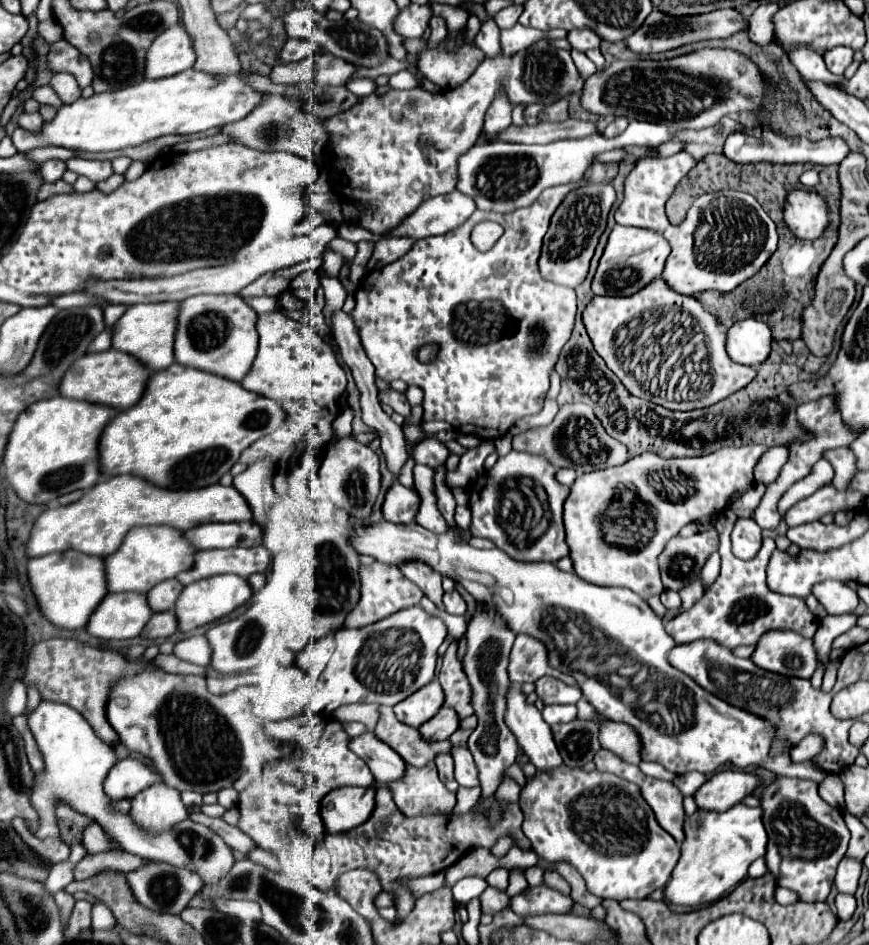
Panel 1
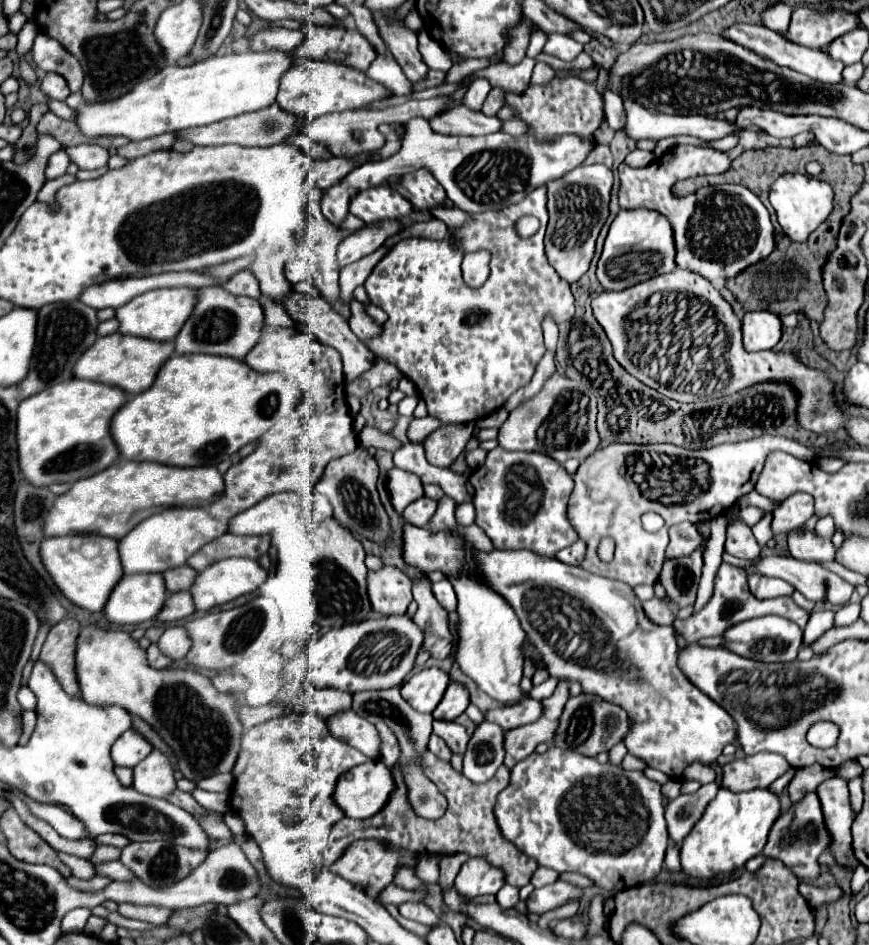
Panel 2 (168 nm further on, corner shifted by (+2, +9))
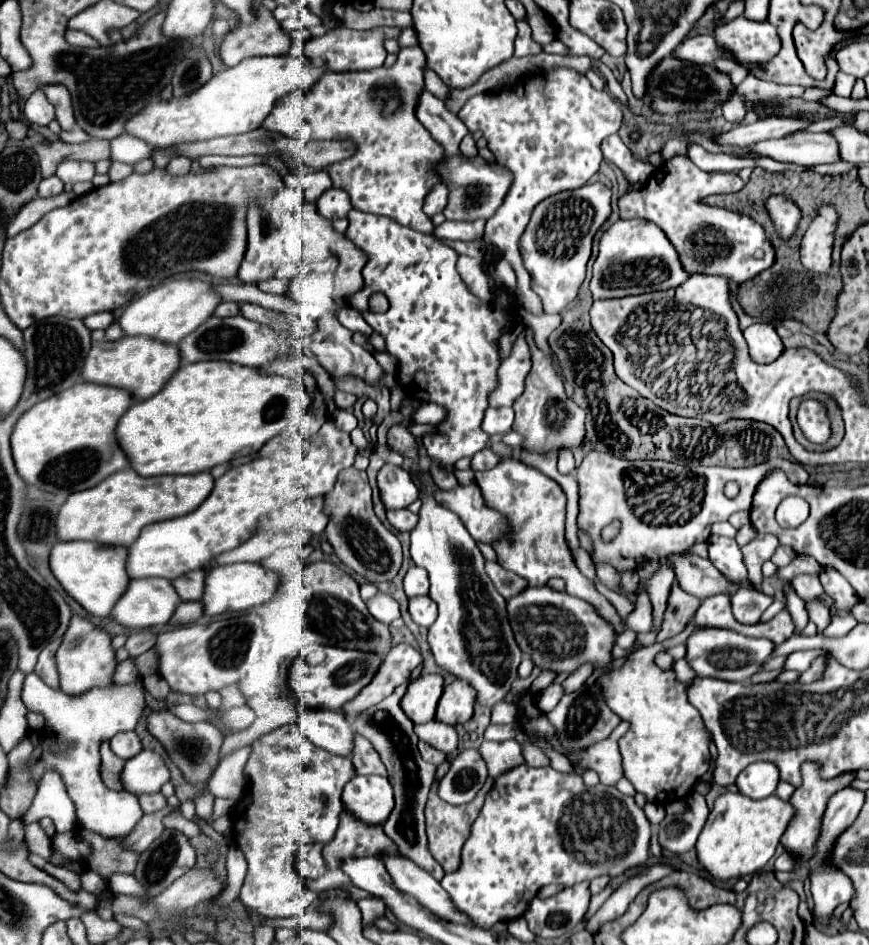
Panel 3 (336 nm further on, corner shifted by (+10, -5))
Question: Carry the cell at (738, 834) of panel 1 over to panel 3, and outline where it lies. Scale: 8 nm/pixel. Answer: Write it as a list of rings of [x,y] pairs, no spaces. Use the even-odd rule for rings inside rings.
[[[727,792],[715,800],[707,824],[697,838],[697,860],[715,880],[741,878],[759,872],[775,854],[775,848],[791,820],[795,810],[785,800],[767,796],[763,800],[751,800],[737,792]]]

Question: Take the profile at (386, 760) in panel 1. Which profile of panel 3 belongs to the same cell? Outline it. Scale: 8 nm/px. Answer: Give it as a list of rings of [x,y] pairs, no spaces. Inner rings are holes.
[[[299,710],[299,726],[307,734],[307,738],[339,756],[353,756],[353,726],[347,720],[343,712],[333,712],[333,710]]]

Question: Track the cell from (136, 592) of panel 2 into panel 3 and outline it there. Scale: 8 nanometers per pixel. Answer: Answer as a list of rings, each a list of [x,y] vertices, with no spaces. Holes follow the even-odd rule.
[[[165,578],[131,580],[113,606],[111,618],[133,630],[163,626],[169,622],[177,604],[179,596],[175,596],[175,588]]]

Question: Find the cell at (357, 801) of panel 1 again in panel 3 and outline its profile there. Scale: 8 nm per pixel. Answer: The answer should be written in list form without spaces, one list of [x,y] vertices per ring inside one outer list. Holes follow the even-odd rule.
[[[355,776],[343,788],[343,808],[359,822],[379,826],[393,810],[393,790],[383,776]]]

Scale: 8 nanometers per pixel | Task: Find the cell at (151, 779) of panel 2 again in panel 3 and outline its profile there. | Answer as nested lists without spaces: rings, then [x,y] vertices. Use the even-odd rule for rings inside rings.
[[[141,750],[135,758],[125,762],[121,774],[123,788],[135,796],[157,794],[169,782],[169,770],[157,752]]]

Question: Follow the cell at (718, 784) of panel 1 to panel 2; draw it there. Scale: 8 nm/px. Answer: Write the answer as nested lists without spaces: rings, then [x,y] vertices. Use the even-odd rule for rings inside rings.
[[[759,752],[733,760],[723,766],[723,784],[731,792],[745,792],[753,788],[769,788],[773,780],[785,774],[791,766],[783,756],[771,752]]]

